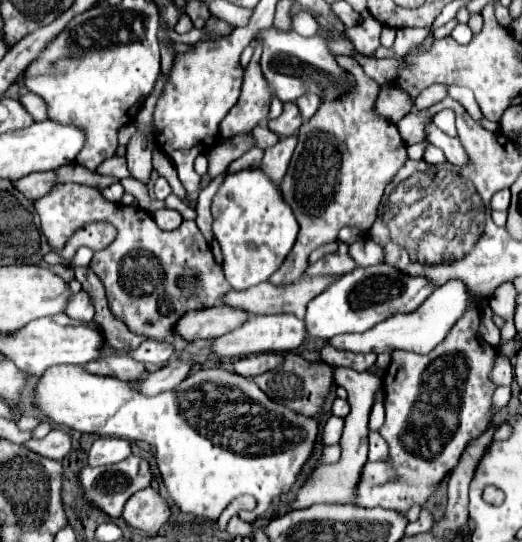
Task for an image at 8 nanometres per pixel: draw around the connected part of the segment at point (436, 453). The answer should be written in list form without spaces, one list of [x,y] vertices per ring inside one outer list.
[[[470,304],[446,340],[432,352],[392,352],[392,362],[384,374],[386,422],[380,428],[380,436],[390,446],[390,458],[364,464],[354,490],[354,506],[380,506],[400,510],[402,514],[414,502],[422,506],[438,482],[456,466],[464,446],[486,430],[496,388],[490,382],[496,352],[478,334],[478,324],[480,308]]]

